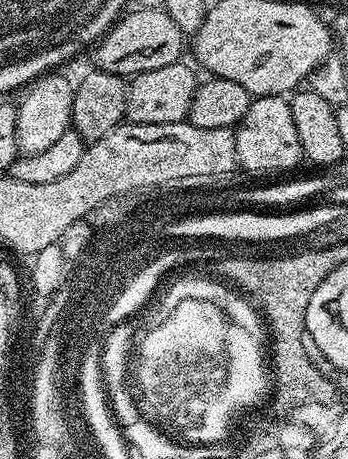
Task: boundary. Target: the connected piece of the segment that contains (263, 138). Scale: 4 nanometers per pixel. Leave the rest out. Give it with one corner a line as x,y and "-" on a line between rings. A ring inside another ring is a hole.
274,94
252,100
239,125
234,127
234,132
235,161
247,170
291,170
303,158
301,140
297,140
297,128
293,125
291,103
286,97

